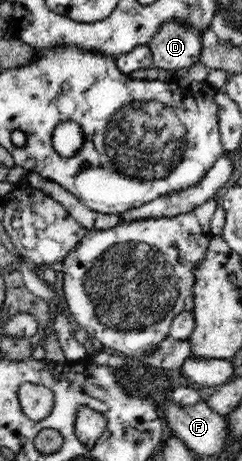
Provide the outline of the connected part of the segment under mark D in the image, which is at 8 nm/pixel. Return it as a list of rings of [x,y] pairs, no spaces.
[[[177,20],[170,21],[150,40],[148,47],[152,51],[154,66],[177,71],[199,62],[204,48],[203,34],[192,31]]]

